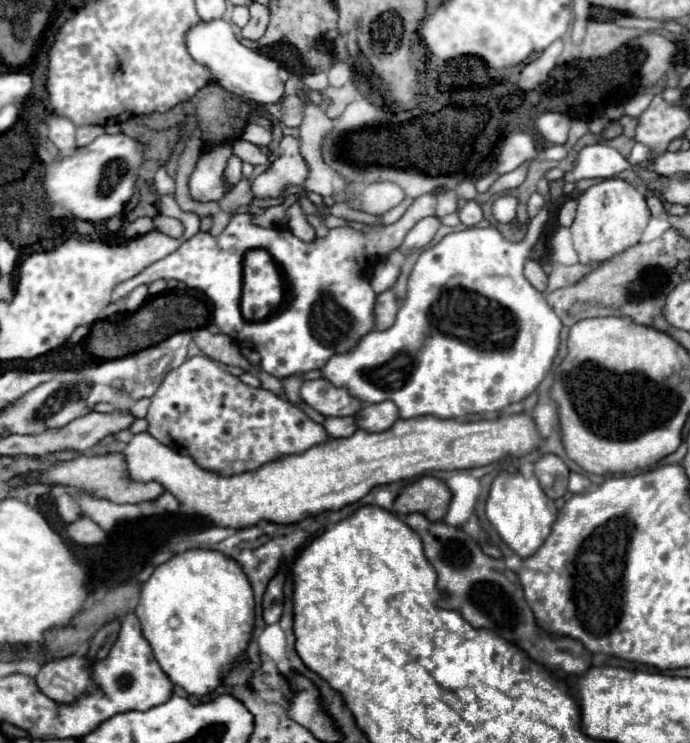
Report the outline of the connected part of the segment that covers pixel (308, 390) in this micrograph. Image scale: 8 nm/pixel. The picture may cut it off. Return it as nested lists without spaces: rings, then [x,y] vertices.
[[[326,378],[306,380],[300,396],[308,406],[324,416],[356,416],[362,408],[362,400],[348,394],[346,388],[330,384]]]

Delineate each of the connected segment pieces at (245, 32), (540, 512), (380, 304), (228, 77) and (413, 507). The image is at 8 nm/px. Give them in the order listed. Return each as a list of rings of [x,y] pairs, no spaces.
[[[253,3],[250,6],[250,22],[242,28],[242,38],[248,40],[258,40],[264,34],[269,24],[270,14],[268,8],[265,6]]]
[[[520,472],[500,474],[492,482],[490,500],[486,502],[486,518],[498,530],[504,544],[512,548],[522,560],[534,556],[552,532],[552,524],[558,518],[558,508],[542,492],[536,476],[524,478]]]
[[[386,290],[382,294],[378,294],[376,298],[376,308],[374,308],[374,314],[376,314],[376,328],[378,330],[386,330],[394,324],[396,320],[396,314],[398,314],[398,308],[400,308],[400,302],[396,298],[396,294],[392,290]]]
[[[214,20],[208,24],[198,24],[190,28],[188,32],[188,52],[192,58],[204,66],[210,68],[212,80],[226,88],[228,92],[242,96],[248,102],[266,106],[266,104],[276,104],[284,96],[284,84],[290,78],[290,72],[276,62],[274,58],[268,58],[256,50],[250,50],[242,46],[232,32],[232,26],[224,20]]]
[[[424,476],[404,488],[404,492],[394,502],[394,512],[400,516],[410,512],[420,512],[428,520],[438,522],[444,518],[450,500],[452,500],[452,492],[442,480]]]

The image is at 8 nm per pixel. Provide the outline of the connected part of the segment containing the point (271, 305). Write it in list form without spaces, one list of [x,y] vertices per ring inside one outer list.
[[[248,250],[244,254],[242,300],[240,310],[246,320],[264,320],[280,308],[284,288],[280,272],[266,250]]]

